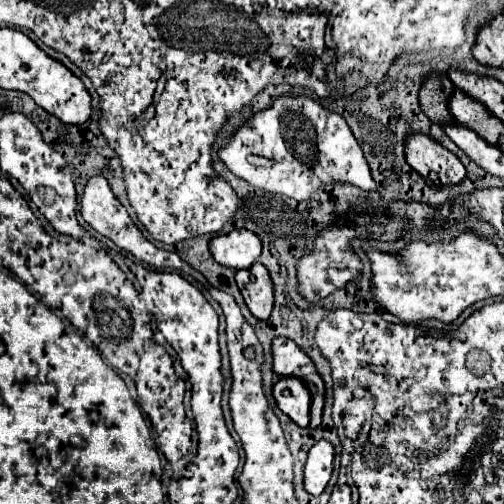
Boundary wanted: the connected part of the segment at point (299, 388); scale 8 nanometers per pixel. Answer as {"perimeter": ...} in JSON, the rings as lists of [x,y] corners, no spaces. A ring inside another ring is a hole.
{"perimeter":[[[279,377],[273,387],[273,397],[283,413],[287,413],[299,427],[309,425],[309,409],[311,409],[311,393],[307,393],[307,385],[297,377]]]}

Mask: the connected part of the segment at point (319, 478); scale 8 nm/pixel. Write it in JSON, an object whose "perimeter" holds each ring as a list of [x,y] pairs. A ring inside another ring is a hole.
{"perimeter":[[[321,439],[309,449],[309,457],[305,463],[305,489],[311,495],[321,495],[331,479],[333,473],[333,459],[335,459],[335,449],[329,441]]]}

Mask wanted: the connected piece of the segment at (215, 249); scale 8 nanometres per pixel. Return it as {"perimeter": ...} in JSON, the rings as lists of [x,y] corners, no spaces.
{"perimeter":[[[235,229],[229,235],[211,239],[209,249],[217,263],[233,269],[249,269],[261,255],[261,241],[247,229]]]}

